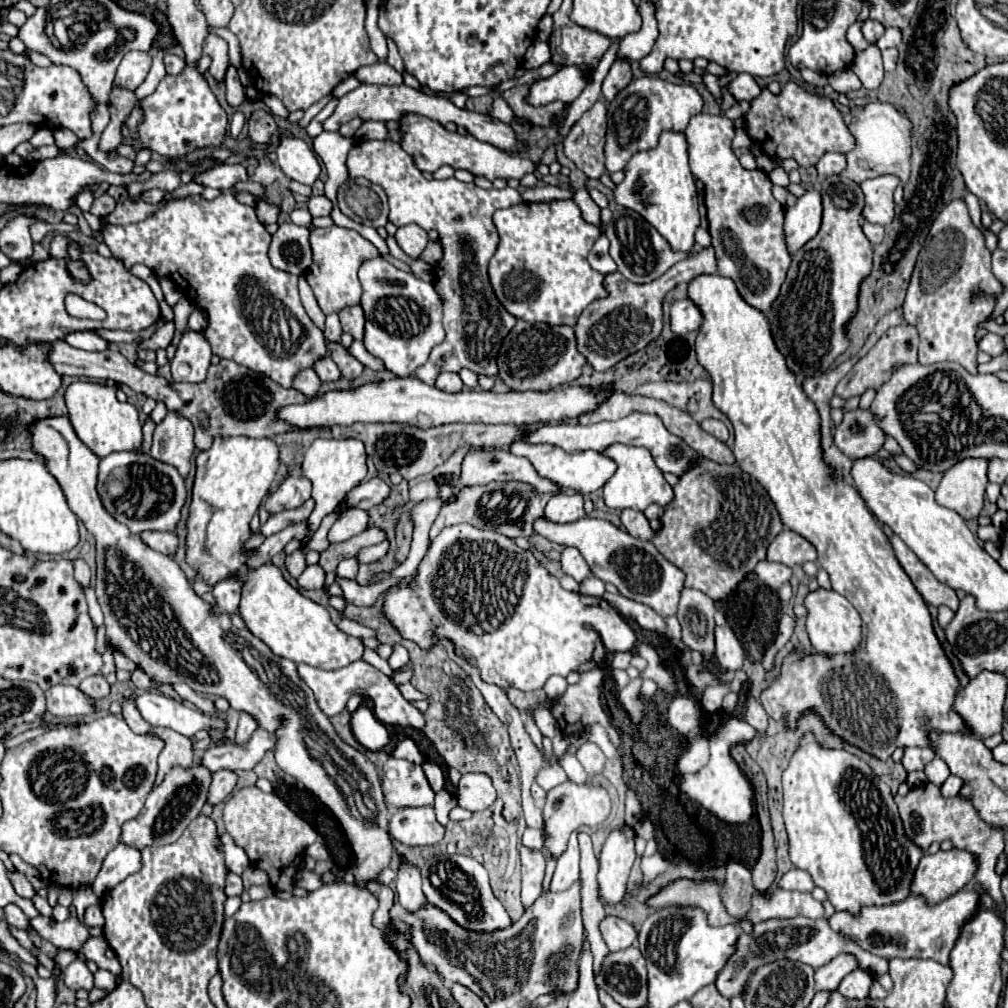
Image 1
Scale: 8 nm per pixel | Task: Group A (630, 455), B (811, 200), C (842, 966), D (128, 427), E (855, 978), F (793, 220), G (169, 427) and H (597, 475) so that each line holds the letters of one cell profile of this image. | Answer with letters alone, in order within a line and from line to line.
A
B F
C
D
E
G
H

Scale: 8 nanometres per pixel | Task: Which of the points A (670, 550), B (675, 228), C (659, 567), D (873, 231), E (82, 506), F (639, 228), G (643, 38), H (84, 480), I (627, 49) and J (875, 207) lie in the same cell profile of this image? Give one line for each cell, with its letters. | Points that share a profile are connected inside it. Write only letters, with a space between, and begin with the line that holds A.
A
B
C
D
E H
F
G I
J

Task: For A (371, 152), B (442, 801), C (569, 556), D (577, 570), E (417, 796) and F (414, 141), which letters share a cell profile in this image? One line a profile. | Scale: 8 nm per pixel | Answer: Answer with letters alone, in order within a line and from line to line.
A
B
C D
E
F

